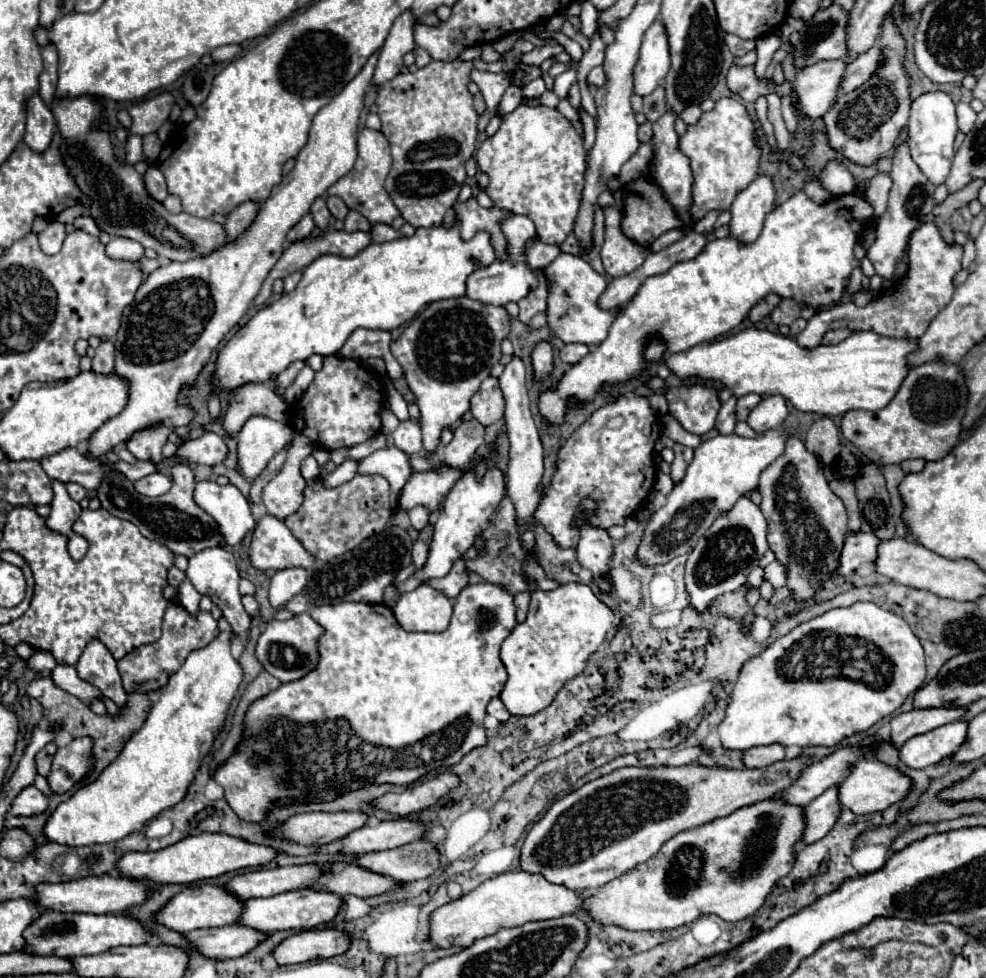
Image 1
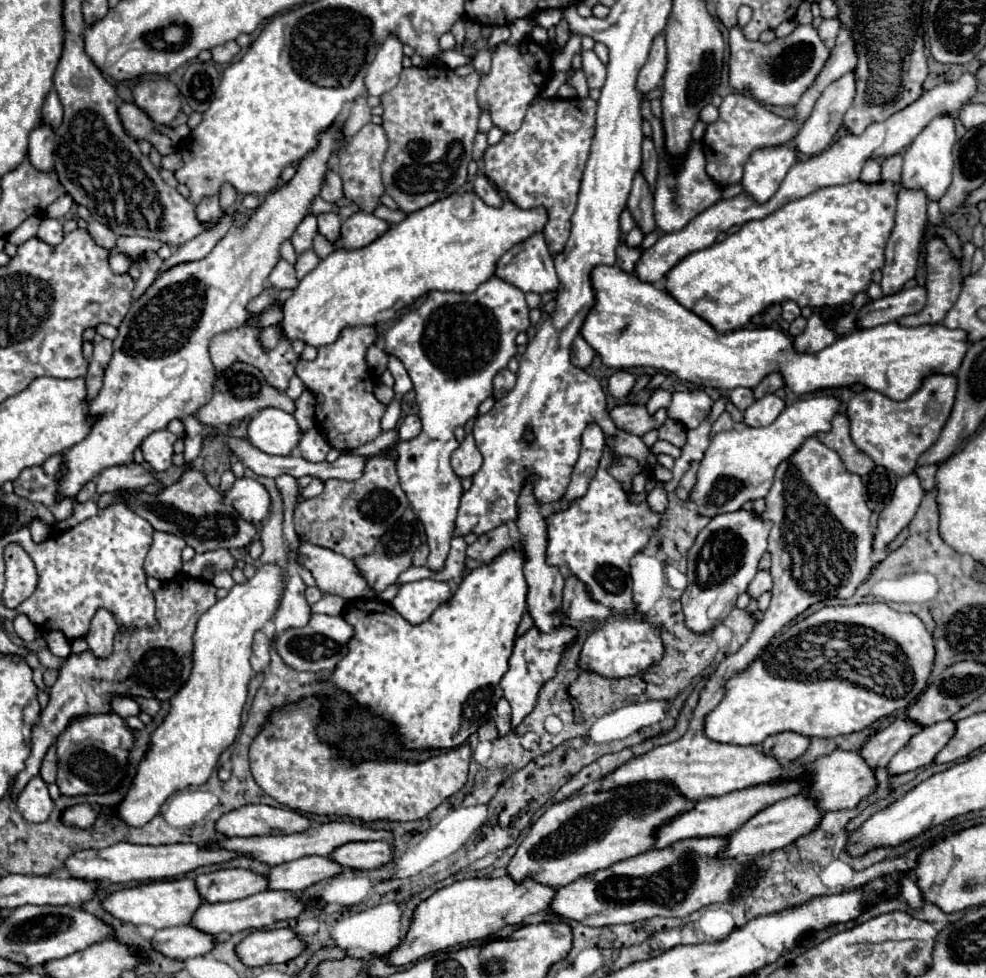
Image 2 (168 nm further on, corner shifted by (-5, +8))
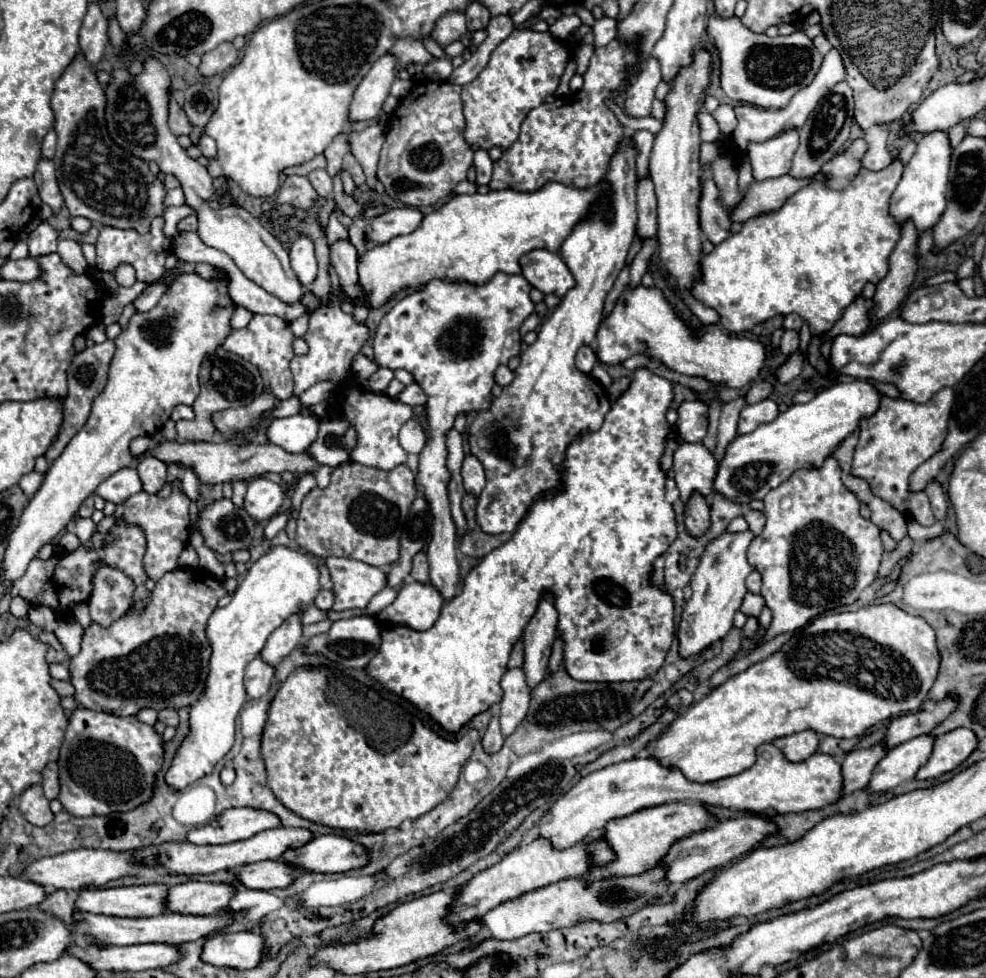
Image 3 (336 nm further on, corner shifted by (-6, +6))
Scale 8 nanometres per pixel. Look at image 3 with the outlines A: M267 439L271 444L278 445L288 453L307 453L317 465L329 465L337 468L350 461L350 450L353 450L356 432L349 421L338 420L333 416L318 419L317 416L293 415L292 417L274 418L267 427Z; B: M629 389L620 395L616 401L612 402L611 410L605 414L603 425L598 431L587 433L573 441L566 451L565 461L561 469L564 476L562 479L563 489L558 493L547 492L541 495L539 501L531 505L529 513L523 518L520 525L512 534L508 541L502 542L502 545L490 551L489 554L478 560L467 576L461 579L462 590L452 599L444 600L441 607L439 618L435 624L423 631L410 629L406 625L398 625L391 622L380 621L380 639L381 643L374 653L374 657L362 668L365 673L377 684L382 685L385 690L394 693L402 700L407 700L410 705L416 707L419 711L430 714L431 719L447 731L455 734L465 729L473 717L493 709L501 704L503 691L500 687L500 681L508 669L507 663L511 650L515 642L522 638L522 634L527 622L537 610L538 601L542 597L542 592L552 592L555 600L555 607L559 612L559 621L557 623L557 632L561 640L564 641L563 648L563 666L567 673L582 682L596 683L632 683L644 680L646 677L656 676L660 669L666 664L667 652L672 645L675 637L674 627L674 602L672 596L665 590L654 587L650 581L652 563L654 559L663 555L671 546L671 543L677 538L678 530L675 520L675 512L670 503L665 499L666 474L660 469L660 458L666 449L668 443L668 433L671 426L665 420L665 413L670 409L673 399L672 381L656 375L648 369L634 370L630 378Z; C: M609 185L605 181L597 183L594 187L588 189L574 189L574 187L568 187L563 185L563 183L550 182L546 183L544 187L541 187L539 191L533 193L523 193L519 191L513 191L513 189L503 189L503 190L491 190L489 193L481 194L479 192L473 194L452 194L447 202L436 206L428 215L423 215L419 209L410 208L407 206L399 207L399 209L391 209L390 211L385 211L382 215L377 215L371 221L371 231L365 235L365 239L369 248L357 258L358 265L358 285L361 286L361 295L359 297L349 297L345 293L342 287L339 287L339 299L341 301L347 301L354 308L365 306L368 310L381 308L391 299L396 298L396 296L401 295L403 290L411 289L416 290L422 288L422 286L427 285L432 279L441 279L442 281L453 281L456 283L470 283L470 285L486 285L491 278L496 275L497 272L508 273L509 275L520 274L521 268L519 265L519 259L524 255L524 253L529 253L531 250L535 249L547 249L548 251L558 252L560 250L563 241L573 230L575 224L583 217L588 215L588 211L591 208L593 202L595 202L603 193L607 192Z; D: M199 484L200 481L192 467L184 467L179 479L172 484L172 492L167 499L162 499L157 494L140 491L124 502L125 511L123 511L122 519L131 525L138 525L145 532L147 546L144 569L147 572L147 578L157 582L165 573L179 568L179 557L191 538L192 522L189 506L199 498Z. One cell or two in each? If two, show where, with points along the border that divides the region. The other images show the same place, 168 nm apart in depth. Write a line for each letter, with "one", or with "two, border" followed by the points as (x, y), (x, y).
A: two, border (320, 419), (317, 427), (317, 436), (306, 448), (306, 451)
B: one
C: two, border (424, 216), (410, 232), (398, 234), (380, 244), (374, 244), (369, 247)
D: two, border (179, 479), (181, 491), (192, 501)

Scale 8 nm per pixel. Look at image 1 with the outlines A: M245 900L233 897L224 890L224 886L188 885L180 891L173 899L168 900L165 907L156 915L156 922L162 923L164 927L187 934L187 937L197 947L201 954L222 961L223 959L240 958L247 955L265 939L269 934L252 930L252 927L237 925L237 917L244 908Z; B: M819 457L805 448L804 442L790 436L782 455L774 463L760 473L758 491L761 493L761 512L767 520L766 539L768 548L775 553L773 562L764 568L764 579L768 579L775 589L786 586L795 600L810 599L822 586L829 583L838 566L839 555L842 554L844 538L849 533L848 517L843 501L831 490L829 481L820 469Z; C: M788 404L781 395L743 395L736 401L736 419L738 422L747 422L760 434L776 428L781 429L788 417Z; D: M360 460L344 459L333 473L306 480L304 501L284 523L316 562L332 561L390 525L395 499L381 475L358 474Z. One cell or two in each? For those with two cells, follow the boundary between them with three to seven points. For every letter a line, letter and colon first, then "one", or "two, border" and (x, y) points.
A: two, border (236, 924), (202, 927), (188, 930), (185, 933)
B: two, border (776, 559), (786, 568), (786, 585)
C: two, border (763, 397), (750, 411), (746, 421)
D: two, border (358, 474), (332, 487), (326, 486), (322, 482), (324, 476)

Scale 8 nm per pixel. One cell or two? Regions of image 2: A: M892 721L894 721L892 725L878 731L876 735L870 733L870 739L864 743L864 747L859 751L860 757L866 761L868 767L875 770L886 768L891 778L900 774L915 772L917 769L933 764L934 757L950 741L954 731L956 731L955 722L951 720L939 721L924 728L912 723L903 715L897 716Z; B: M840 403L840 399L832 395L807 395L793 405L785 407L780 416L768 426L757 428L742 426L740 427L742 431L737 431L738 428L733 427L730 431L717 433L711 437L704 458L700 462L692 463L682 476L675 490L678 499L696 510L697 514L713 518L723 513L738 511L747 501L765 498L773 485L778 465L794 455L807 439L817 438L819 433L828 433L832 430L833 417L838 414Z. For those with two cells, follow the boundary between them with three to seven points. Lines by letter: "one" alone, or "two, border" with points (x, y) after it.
A: two, border (922, 728), (887, 762), (885, 767)
B: two, border (699, 462), (696, 471), (696, 481), (688, 496), (687, 503)

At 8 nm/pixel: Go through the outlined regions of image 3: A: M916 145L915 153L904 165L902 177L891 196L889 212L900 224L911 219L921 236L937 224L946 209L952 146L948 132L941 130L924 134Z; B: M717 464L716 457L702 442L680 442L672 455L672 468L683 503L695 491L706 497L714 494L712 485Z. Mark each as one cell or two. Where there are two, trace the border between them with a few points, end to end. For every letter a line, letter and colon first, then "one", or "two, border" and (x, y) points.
A: one
B: one

